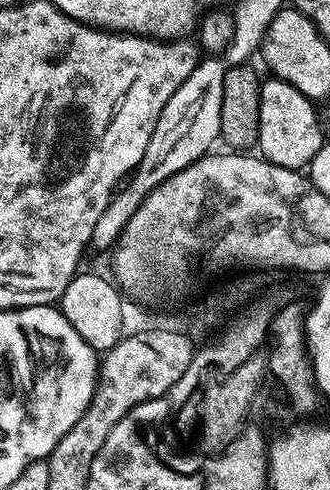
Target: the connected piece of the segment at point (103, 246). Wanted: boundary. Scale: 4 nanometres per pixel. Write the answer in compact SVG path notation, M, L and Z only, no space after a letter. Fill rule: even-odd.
M225 50L222 59L206 57L199 60L191 75L184 79L180 87L173 92L172 98L168 99L157 119L153 137L148 139L147 150L144 151L142 160L127 180L128 186L124 185L111 196L108 207L95 224L92 239L89 240L89 252L107 254L117 244L123 227L139 209L143 199L160 183L205 156L213 148L212 143L219 140L224 75L228 68L226 63L230 59L230 52ZM94 241L98 241L98 245L94 245Z

